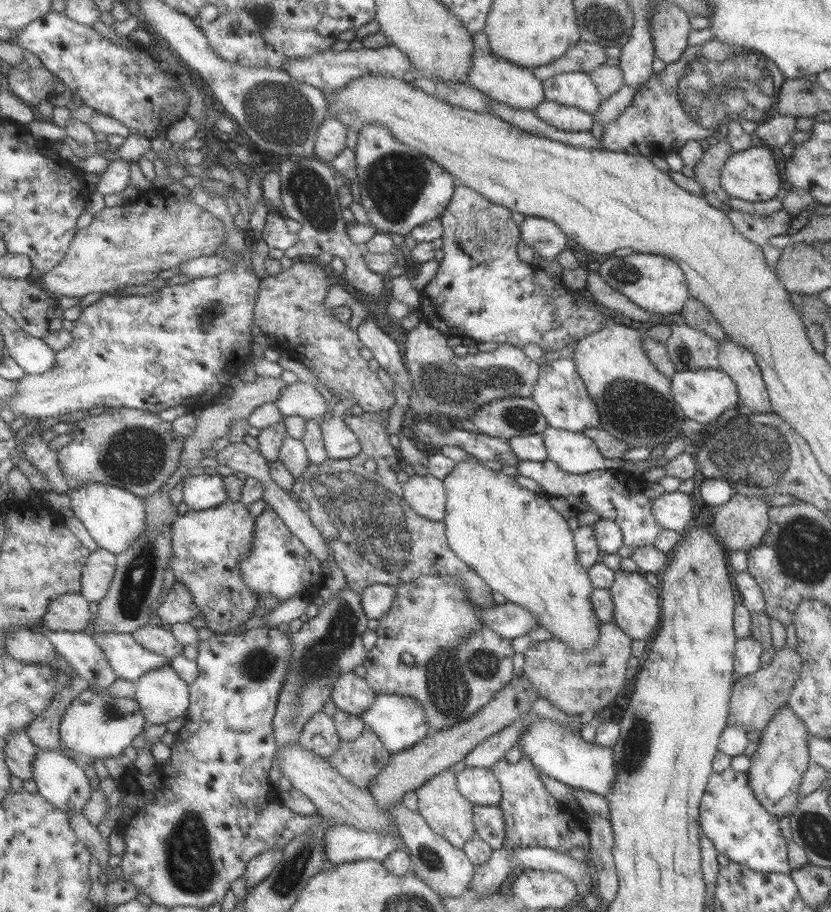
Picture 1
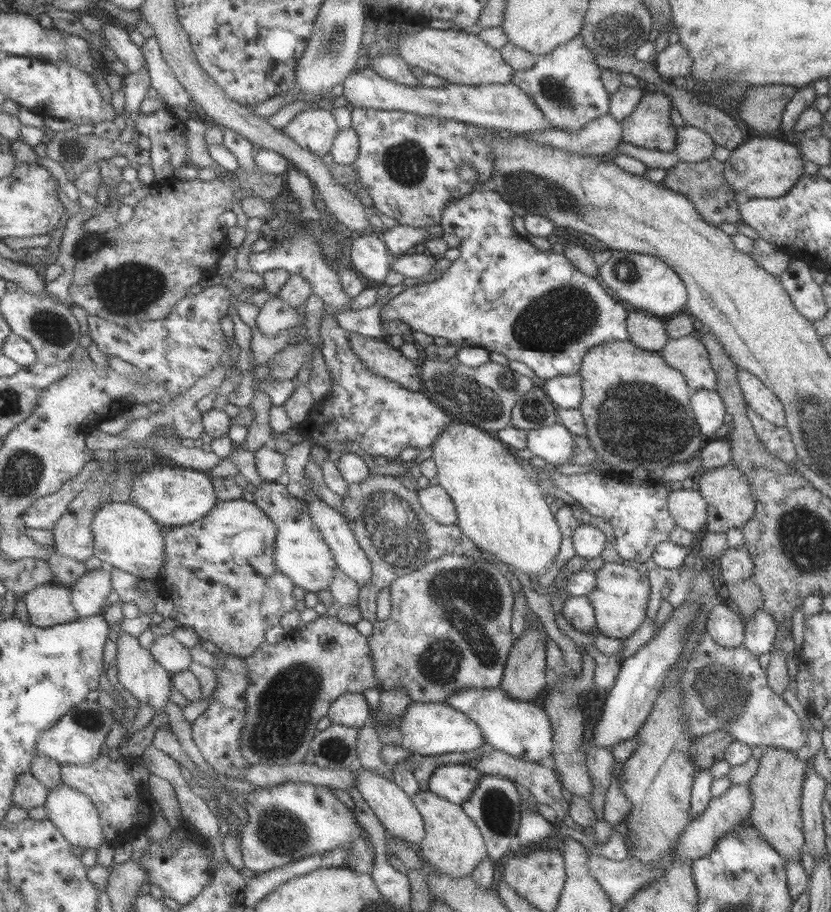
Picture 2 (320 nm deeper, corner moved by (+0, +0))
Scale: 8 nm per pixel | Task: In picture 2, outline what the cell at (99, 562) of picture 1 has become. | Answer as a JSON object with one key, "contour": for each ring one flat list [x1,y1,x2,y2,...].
{"contour":[[108,564,87,572,72,588,72,602,81,617,103,614,113,589,113,568]]}

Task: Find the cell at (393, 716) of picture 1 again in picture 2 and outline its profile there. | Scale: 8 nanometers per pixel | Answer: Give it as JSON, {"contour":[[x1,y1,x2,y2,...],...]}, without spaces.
{"contour":[[413,702,403,715,402,746,422,756,435,756,447,752,467,752,486,746,482,730,464,712,451,708,447,703]]}

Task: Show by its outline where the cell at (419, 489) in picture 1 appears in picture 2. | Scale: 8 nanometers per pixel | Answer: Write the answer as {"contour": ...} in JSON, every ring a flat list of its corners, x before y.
{"contour":[[438,484,418,489,418,492,423,508,431,513,431,516,435,516,435,520,439,521,439,524,447,526,455,524,456,506,446,489]]}

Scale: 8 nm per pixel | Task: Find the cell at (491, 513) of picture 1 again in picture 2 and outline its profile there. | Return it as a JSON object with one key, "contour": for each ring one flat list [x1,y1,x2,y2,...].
{"contour":[[452,416,451,419,448,427,434,440,431,450,432,457,438,464,438,484,446,489,456,506,455,526,471,539,479,552,488,552,505,566,511,567,511,570,525,572,532,580,536,579,551,567,563,539,554,515,543,499,544,493,515,461,512,450,499,439,493,438,490,431,467,421,456,420]]}

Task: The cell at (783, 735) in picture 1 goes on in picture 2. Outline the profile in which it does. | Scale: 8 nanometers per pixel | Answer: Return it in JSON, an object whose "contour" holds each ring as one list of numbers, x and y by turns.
{"contour":[[768,748,758,760,753,778,748,782,751,789,750,824,775,849,783,860,800,860,804,849,802,818,800,815,801,783,806,763,795,758,792,751]]}

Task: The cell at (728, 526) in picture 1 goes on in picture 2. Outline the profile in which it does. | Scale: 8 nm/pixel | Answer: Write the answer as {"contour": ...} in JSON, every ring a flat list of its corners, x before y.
{"contour":[[727,463,700,473,698,491,707,503,707,531,724,534,731,528,741,528,753,518,754,500,747,477,733,464]]}

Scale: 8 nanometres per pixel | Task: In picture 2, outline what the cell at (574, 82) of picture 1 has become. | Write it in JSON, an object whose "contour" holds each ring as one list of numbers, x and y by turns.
{"contour":[[575,36,551,52,537,55,535,64,529,70,515,71,511,83,529,96,553,129,565,132,581,130,587,123,608,113,610,95,601,84,601,71,593,54,581,36]]}

